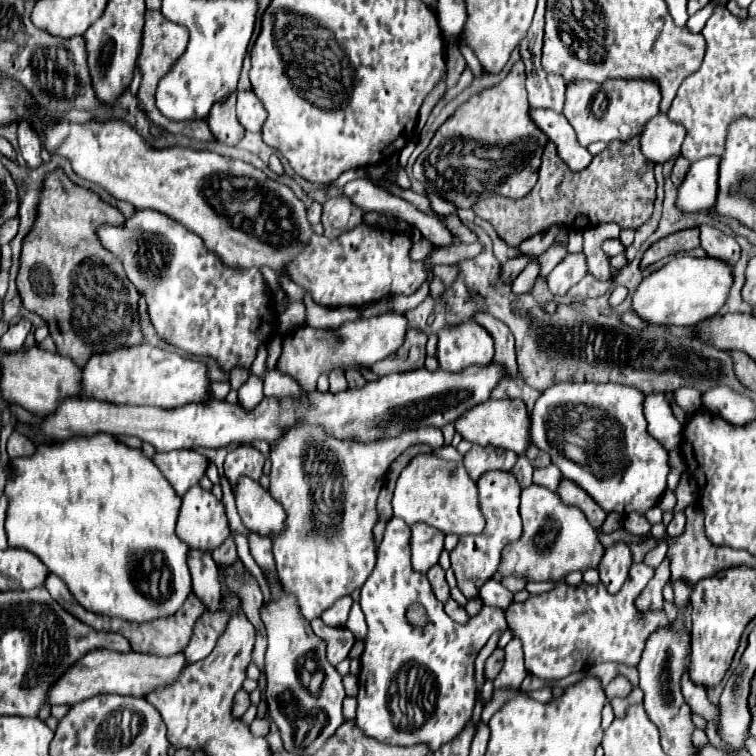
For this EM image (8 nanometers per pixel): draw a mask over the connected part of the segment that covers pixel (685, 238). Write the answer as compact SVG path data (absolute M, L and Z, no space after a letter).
M689 228L689 230L681 230L681 232L675 232L659 242L655 242L645 254L643 254L643 260L641 260L641 268L647 268L649 264L661 260L661 258L667 258L671 254L677 254L681 250L691 250L699 246L699 228Z

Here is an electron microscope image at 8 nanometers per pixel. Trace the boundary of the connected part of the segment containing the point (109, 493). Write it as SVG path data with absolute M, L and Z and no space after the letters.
M93 434L89 438L77 436L77 438L63 440L63 442L39 444L35 454L11 460L9 480L7 480L7 486L5 486L5 496L9 500L7 526L5 526L9 546L25 548L25 550L37 554L41 558L41 562L45 562L45 566L49 566L49 570L53 574L57 574L69 586L71 594L87 610L93 610L93 612L105 614L105 616L125 618L125 620L131 620L131 622L143 622L143 620L149 620L149 618L157 618L161 614L173 614L173 610L181 608L187 594L191 592L191 576L189 576L189 568L187 568L189 546L175 534L175 524L177 524L177 516L179 516L181 498L169 486L169 482L165 482L165 476L161 474L161 470L153 464L151 458L147 458L143 454L143 450L129 448L127 444L119 442L115 436L109 436L109 434Z

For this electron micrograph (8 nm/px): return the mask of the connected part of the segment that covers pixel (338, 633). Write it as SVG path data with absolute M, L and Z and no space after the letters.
M321 618L311 622L313 630L327 642L327 660L337 666L341 660L347 658L351 646L355 644L355 636L345 626L327 626Z

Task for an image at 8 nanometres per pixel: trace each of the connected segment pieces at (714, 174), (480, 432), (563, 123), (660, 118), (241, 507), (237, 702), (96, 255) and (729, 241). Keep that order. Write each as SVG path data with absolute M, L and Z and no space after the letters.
M705 156L691 164L687 178L679 186L677 206L685 212L707 212L717 200L721 156Z
M521 398L517 400L487 400L483 404L473 406L473 410L467 410L461 418L455 420L455 428L463 434L465 440L471 440L475 444L493 444L499 448L513 450L517 454L523 454L533 442L531 442L531 416L527 412L527 406Z
M535 108L529 112L531 120L547 134L547 138L557 146L557 152L561 160L573 170L579 172L591 162L591 154L587 148L581 148L577 142L577 134L573 126L563 118L563 114L557 114L547 108Z
M657 114L645 124L641 134L641 152L655 164L663 164L671 158L681 156L681 146L685 140L685 128L681 124L669 122L665 114Z
M241 476L233 486L233 494L245 528L259 532L263 536L283 530L283 508L265 492L265 488L261 488L259 482Z
M239 690L235 694L235 700L233 700L233 718L241 718L243 712L251 706L251 700L249 700L249 692L245 690Z
M57 168L43 178L37 216L21 244L17 288L23 306L47 320L57 352L65 358L71 358L77 366L83 366L85 358L91 352L105 352L115 350L117 346L135 346L143 342L137 320L139 292L127 280L121 260L117 260L109 250L105 250L95 234L95 226L103 222L123 222L123 220L125 216L115 206L103 202L93 190L73 184L63 168Z
M701 224L699 228L701 228L701 246L705 248L705 252L709 256L727 258L729 264L737 262L737 258L741 254L741 248L739 248L739 244L735 242L733 236L727 236L721 230L717 230L713 226L707 226L707 224Z

